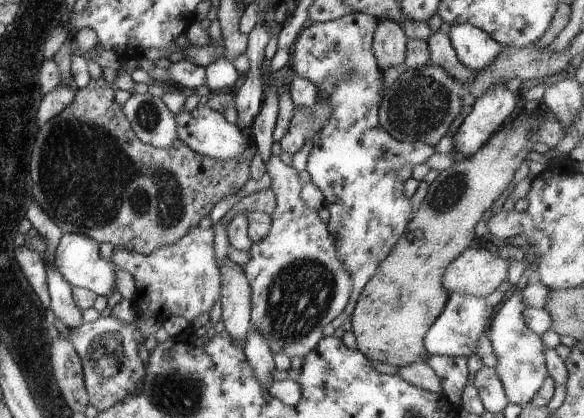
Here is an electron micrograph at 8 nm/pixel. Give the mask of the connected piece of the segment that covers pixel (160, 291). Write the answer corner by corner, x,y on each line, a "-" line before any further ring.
194,227
188,231
184,238
173,245
164,245
156,249
150,255
132,253
128,249
114,248
112,251
112,264
126,273
130,273
136,282
136,292
133,302
136,304
137,315
140,319
150,319
153,317
156,321
164,323
167,318
172,316
182,316
189,323
202,315
210,313
217,301
220,301
222,277
219,265
216,263
214,255
214,229
200,229

